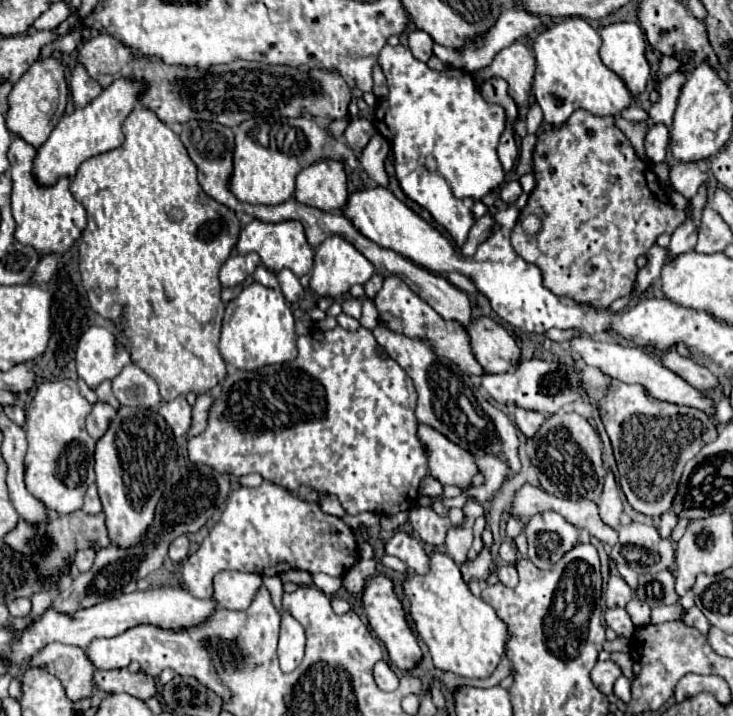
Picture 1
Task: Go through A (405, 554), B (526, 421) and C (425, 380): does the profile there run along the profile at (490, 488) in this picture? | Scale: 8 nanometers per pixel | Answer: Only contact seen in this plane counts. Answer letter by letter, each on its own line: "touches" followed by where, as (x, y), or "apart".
A: apart
B: apart
C: touches (498, 458)

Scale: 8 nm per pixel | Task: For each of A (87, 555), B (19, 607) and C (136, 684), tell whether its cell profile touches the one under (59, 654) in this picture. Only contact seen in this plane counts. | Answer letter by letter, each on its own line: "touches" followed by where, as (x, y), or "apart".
A: apart
B: apart
C: touches (93, 678)

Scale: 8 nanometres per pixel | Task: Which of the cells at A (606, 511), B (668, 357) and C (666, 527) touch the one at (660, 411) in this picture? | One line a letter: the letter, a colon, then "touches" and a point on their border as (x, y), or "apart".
A: touches (619, 484)
B: apart
C: touches (662, 515)

